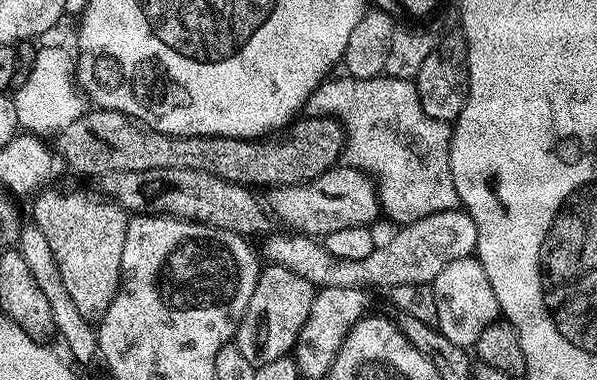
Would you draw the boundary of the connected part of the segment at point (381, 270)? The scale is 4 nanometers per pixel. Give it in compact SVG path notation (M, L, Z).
M460 208L443 210L402 226L390 242L374 246L371 257L363 257L363 261L343 261L327 253L324 242L316 238L300 233L292 236L270 234L264 258L274 267L291 269L293 273L299 273L299 277L303 277L317 289L323 287L392 289L399 285L432 284L449 263L472 256L476 252L478 243L478 229L475 227L474 219Z

